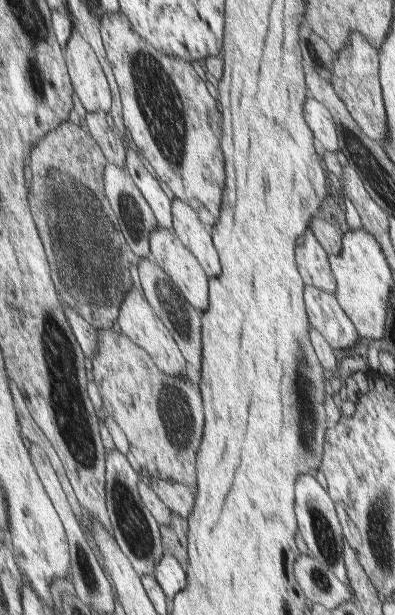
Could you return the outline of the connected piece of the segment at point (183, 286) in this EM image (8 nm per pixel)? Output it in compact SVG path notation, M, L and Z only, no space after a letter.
M159 226L151 233L150 247L153 261L161 265L167 275L171 277L178 294L181 297L185 295L195 309L207 311L209 309L209 277L203 271L197 257L183 244L183 241L175 235L174 231Z

